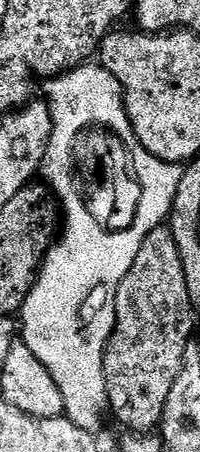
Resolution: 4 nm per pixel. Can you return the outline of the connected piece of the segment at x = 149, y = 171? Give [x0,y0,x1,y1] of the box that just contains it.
[20,61,183,415]

